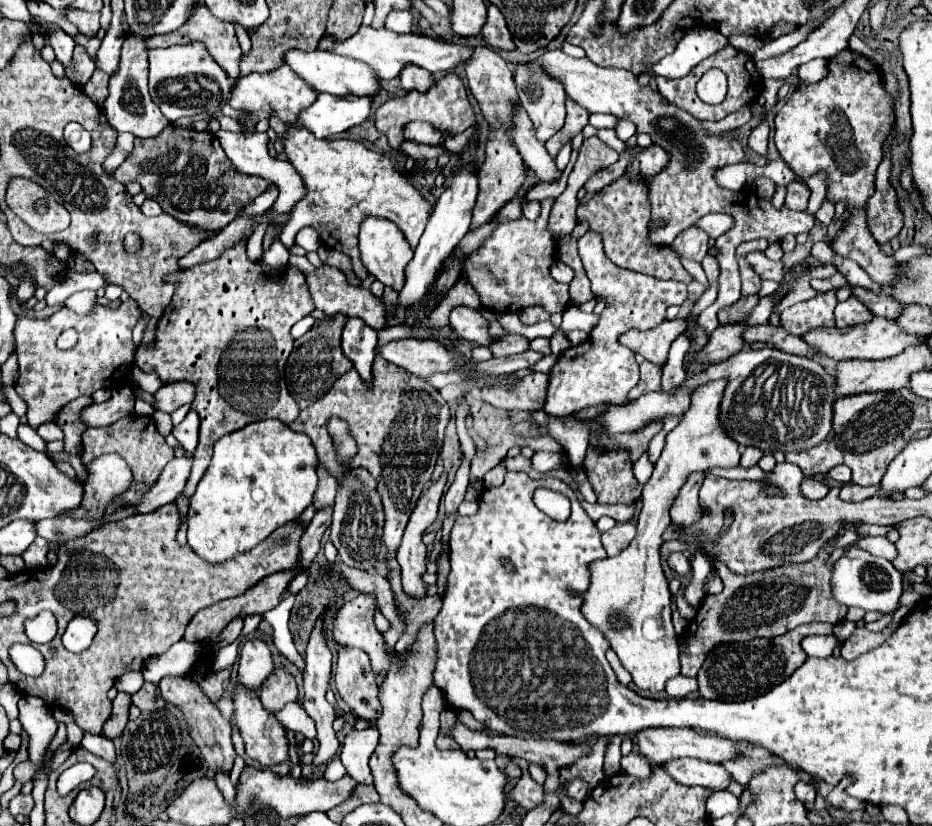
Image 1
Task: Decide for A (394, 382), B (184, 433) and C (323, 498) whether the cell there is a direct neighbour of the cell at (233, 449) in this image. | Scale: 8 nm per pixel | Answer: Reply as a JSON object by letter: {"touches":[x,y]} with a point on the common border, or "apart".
{"A":{"touches":[310,440]},"B":"apart","C":{"touches":[317,482]}}

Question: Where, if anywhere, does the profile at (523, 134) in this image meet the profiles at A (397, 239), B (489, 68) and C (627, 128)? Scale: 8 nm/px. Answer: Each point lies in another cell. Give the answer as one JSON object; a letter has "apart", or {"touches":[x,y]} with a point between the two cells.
{"A":"apart","B":{"touches":[511,135]},"C":"apart"}

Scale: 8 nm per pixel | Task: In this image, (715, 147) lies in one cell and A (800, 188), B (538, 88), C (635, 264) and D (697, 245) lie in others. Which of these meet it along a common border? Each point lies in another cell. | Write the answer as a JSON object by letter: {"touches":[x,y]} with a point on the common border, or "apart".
{"A":{"touches":[794,209]},"B":{"touches":[551,77]},"C":{"touches":[648,201]},"D":{"touches":[679,232]}}

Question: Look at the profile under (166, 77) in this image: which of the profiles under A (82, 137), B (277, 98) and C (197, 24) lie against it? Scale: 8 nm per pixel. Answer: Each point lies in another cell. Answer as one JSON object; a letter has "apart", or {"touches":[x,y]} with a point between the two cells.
{"A":"apart","B":{"touches":[230,93]},"C":{"touches":[206,50]}}

